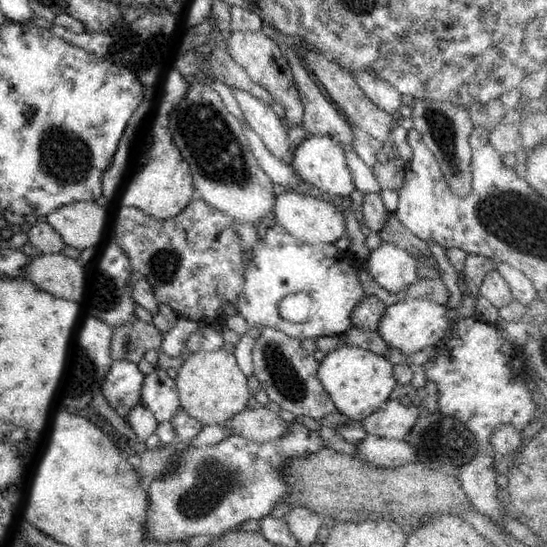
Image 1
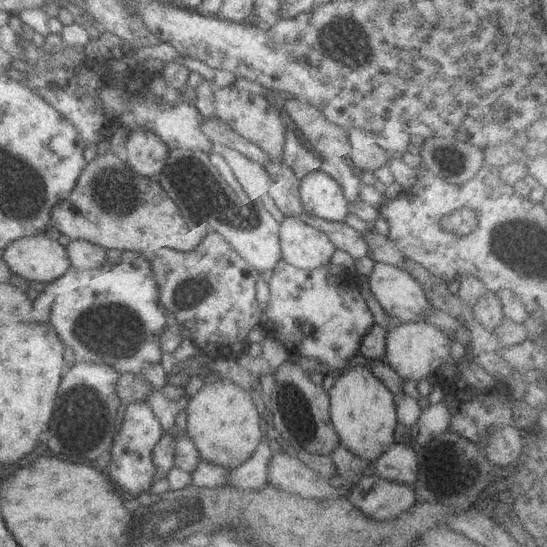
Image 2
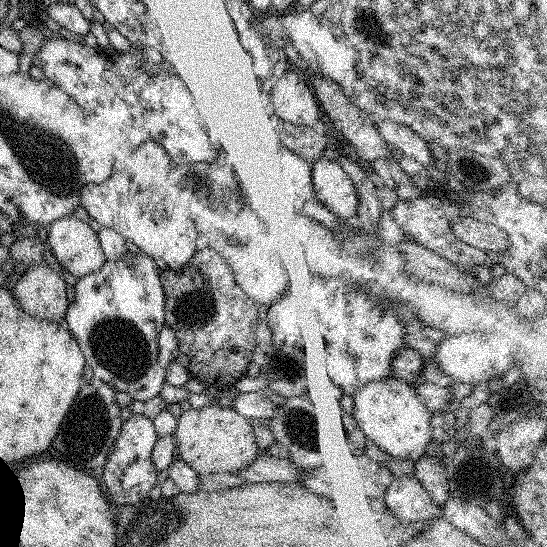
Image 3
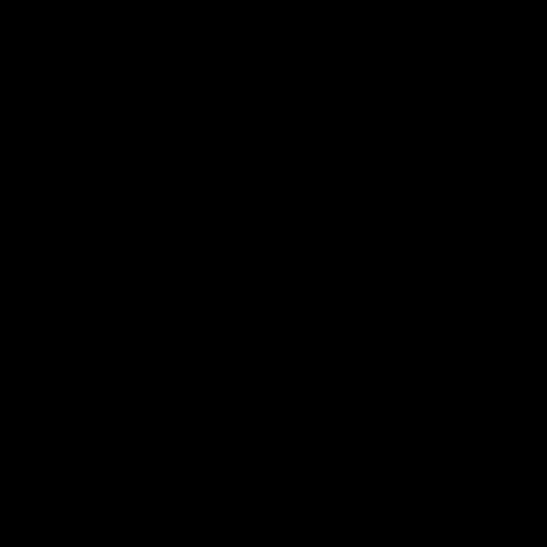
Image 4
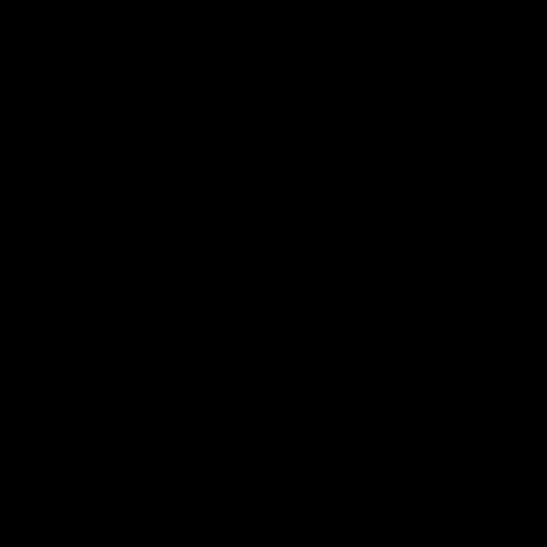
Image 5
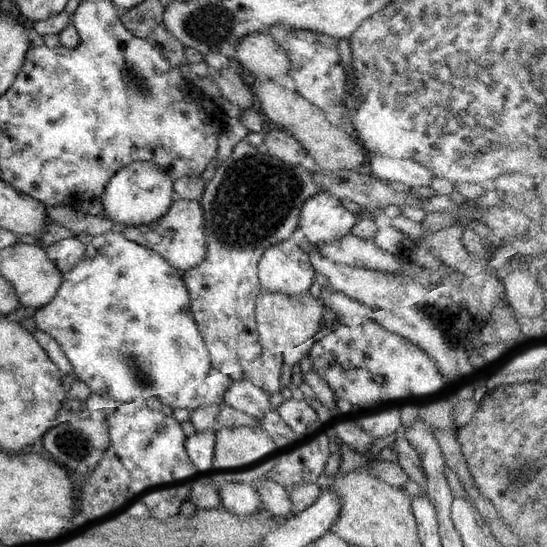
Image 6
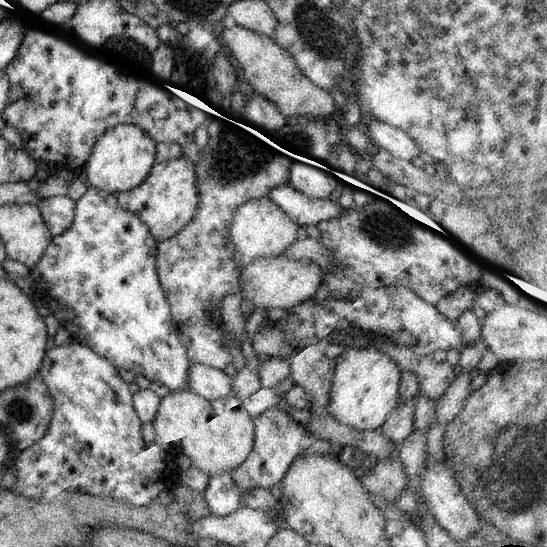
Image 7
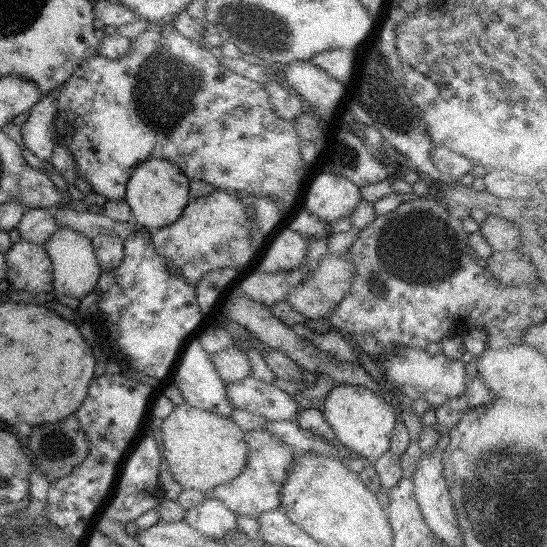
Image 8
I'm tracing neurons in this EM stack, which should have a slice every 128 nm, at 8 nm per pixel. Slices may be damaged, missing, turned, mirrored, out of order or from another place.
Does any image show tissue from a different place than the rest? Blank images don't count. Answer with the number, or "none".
none

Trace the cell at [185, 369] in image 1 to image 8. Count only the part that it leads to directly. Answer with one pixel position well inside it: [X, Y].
[203, 448]

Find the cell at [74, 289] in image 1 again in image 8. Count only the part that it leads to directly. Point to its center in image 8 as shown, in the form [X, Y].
[29, 268]

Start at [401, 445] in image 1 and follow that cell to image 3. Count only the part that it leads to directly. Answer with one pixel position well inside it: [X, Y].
[407, 499]

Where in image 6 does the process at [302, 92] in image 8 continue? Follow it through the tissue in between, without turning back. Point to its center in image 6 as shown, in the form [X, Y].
[335, 151]

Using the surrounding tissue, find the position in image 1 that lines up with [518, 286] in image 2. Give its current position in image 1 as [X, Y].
[523, 261]

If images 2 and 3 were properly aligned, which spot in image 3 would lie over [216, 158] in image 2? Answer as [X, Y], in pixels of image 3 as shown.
[212, 163]

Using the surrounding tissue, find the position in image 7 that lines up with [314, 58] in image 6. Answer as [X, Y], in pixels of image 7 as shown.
[297, 10]

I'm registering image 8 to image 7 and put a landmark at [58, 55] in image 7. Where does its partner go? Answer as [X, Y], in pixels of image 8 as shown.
[89, 87]

